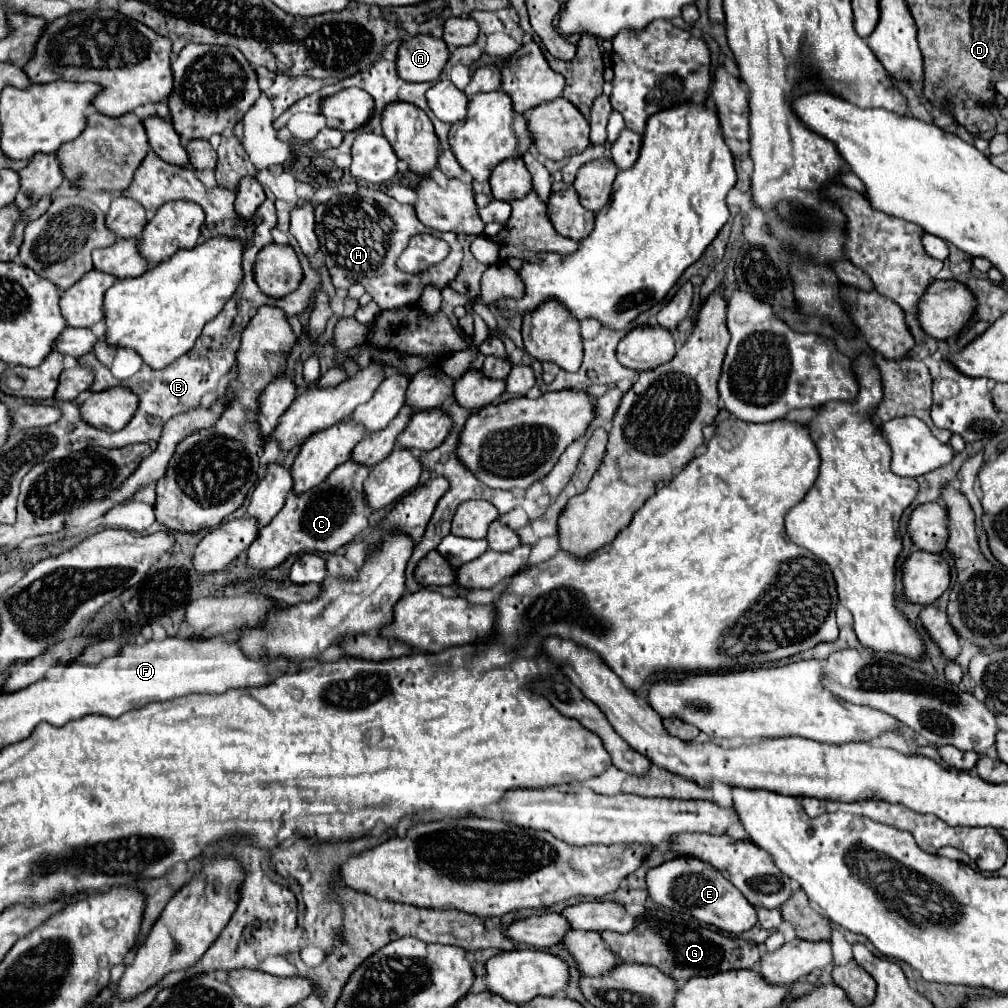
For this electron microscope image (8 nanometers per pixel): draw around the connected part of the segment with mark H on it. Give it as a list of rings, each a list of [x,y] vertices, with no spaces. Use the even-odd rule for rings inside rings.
[[[363,188],[355,194],[341,194],[333,196],[329,202],[323,202],[315,208],[315,234],[321,244],[321,252],[325,258],[325,266],[333,280],[335,288],[349,288],[351,284],[359,282],[365,290],[373,296],[381,310],[395,310],[419,300],[423,288],[427,284],[435,284],[437,288],[445,288],[459,272],[463,260],[461,242],[457,246],[459,236],[455,232],[437,232],[423,226],[411,204],[399,204],[391,196],[381,190]],[[353,222],[367,222],[367,224],[353,224]],[[419,232],[431,232],[437,238],[443,238],[451,246],[451,254],[431,266],[421,276],[405,274],[397,270],[395,260],[405,250],[411,236]]]

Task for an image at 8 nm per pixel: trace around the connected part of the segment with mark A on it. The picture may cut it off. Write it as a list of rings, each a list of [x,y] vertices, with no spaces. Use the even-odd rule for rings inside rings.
[[[417,34],[403,40],[397,52],[397,74],[407,82],[433,82],[449,60],[447,44],[439,38]]]

